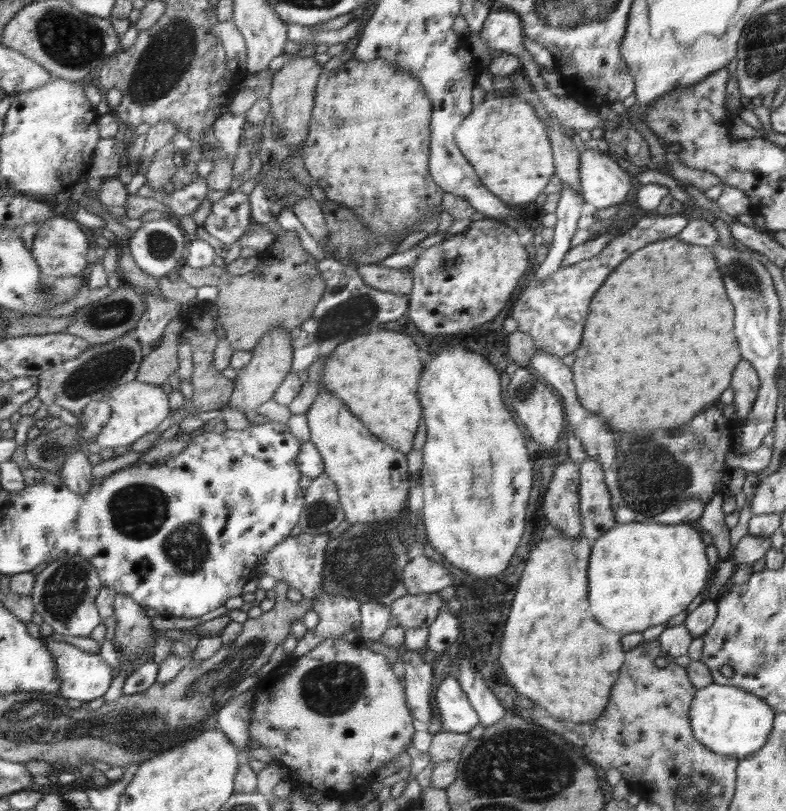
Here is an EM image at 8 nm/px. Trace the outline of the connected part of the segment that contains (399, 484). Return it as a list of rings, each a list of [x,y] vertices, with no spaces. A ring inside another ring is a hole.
[[[320,391],[305,417],[310,440],[319,450],[323,472],[334,481],[345,520],[357,522],[399,522],[400,512],[408,498],[406,456],[372,436],[364,424],[354,418],[342,400]]]

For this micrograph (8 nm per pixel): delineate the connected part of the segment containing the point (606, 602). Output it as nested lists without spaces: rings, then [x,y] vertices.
[[[648,520],[645,522],[617,524],[614,528],[608,530],[603,537],[595,541],[596,550],[592,550],[592,614],[596,614],[596,618],[600,618],[600,622],[604,622],[604,626],[608,626],[608,630],[612,630],[612,632],[622,632],[622,634],[643,632],[646,628],[650,628],[650,626],[664,624],[673,616],[680,614],[696,598],[696,594],[700,594],[700,590],[704,588],[704,584],[708,580],[710,566],[708,566],[708,558],[706,558],[706,546],[700,540],[700,534],[694,528],[690,528],[689,523],[656,524],[656,522]]]

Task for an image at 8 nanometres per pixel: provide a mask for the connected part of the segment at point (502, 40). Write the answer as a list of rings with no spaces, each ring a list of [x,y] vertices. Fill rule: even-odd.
[[[504,9],[492,11],[484,21],[482,30],[479,33],[490,50],[516,56],[522,63],[523,73],[531,81],[531,84],[537,90],[542,90],[545,81],[539,73],[543,70],[538,64],[531,65],[533,57],[522,46],[522,38],[524,38],[522,27],[522,19],[518,18],[514,11]]]

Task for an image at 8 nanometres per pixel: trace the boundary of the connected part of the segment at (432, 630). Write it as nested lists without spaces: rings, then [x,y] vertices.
[[[446,605],[440,609],[438,616],[429,626],[429,635],[426,647],[435,654],[440,654],[458,638],[458,634],[463,634],[463,630],[458,630],[457,616],[454,616]]]

